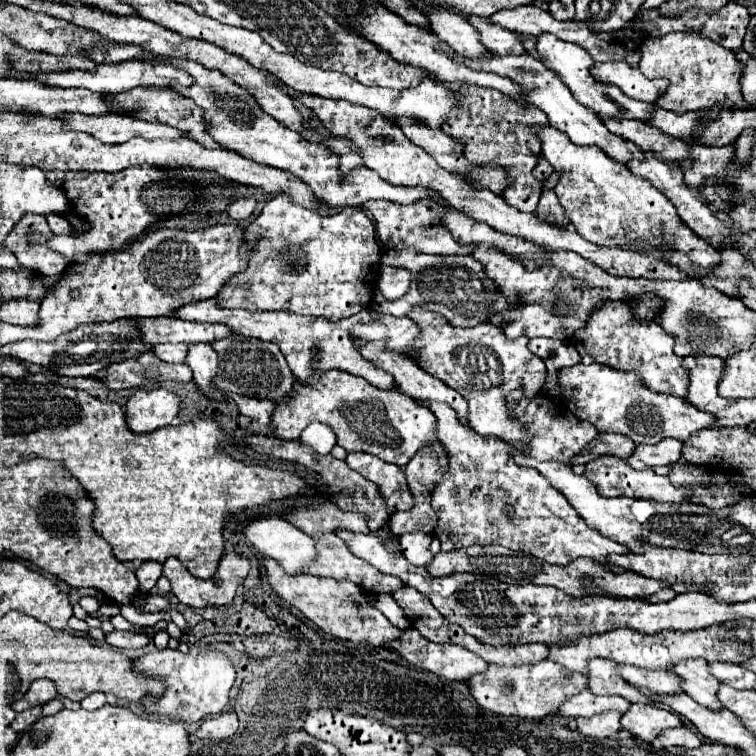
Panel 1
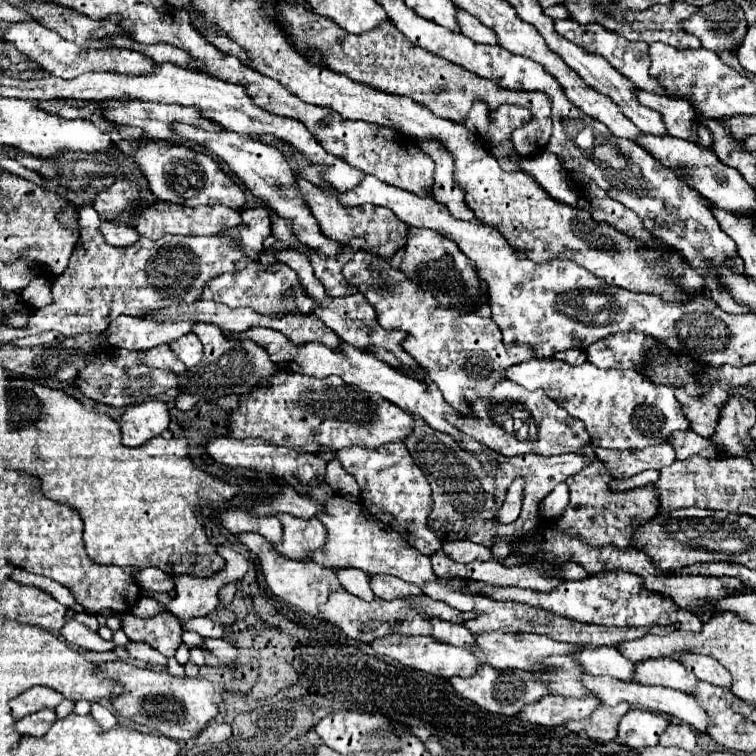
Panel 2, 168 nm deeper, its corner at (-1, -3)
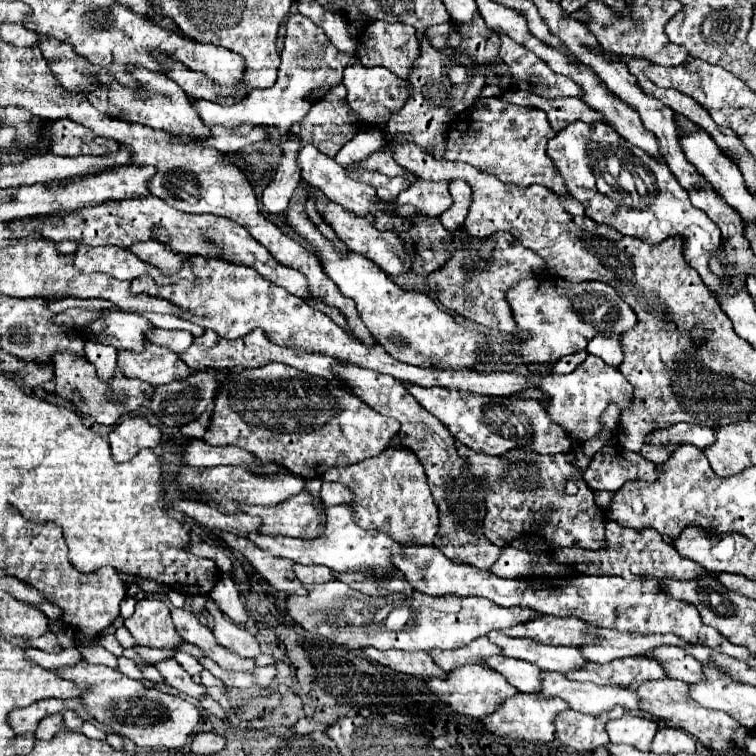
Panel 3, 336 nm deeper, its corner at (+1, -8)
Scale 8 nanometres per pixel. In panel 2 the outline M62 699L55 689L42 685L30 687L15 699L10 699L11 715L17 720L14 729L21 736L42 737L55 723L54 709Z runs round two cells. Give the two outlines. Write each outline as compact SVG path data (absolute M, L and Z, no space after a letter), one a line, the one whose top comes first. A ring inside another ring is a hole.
M39 685L23 691L15 699L10 699L9 707L11 707L11 715L18 720L43 709L54 710L62 699L64 699L63 696L60 696L60 693L52 687Z
M43 709L36 713L30 713L18 719L14 725L14 729L18 731L21 736L32 735L35 737L42 737L43 734L47 733L47 730L53 726L57 717L55 710Z

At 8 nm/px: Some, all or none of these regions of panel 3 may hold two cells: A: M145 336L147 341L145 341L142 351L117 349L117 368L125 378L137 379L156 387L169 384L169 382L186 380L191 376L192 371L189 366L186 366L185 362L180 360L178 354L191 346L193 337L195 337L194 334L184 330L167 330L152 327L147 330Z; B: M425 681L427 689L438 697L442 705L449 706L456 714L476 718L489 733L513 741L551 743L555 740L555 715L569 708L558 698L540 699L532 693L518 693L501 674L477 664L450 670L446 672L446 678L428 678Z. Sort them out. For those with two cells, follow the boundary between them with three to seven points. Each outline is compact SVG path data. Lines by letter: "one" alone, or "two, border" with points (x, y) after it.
A: two, border (147, 341), (168, 346), (177, 354)
B: two, border (518, 693), (510, 695), (491, 713), (477, 720)

